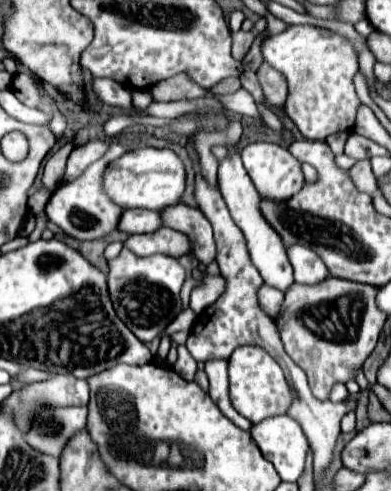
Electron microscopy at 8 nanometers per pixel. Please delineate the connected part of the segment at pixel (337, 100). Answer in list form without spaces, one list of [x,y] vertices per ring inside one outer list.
[[[309,24],[287,26],[281,34],[267,38],[261,52],[263,58],[287,78],[289,96],[285,112],[307,140],[325,140],[335,132],[355,126],[355,112],[361,104],[353,86],[353,78],[359,72],[359,56],[351,40]]]

